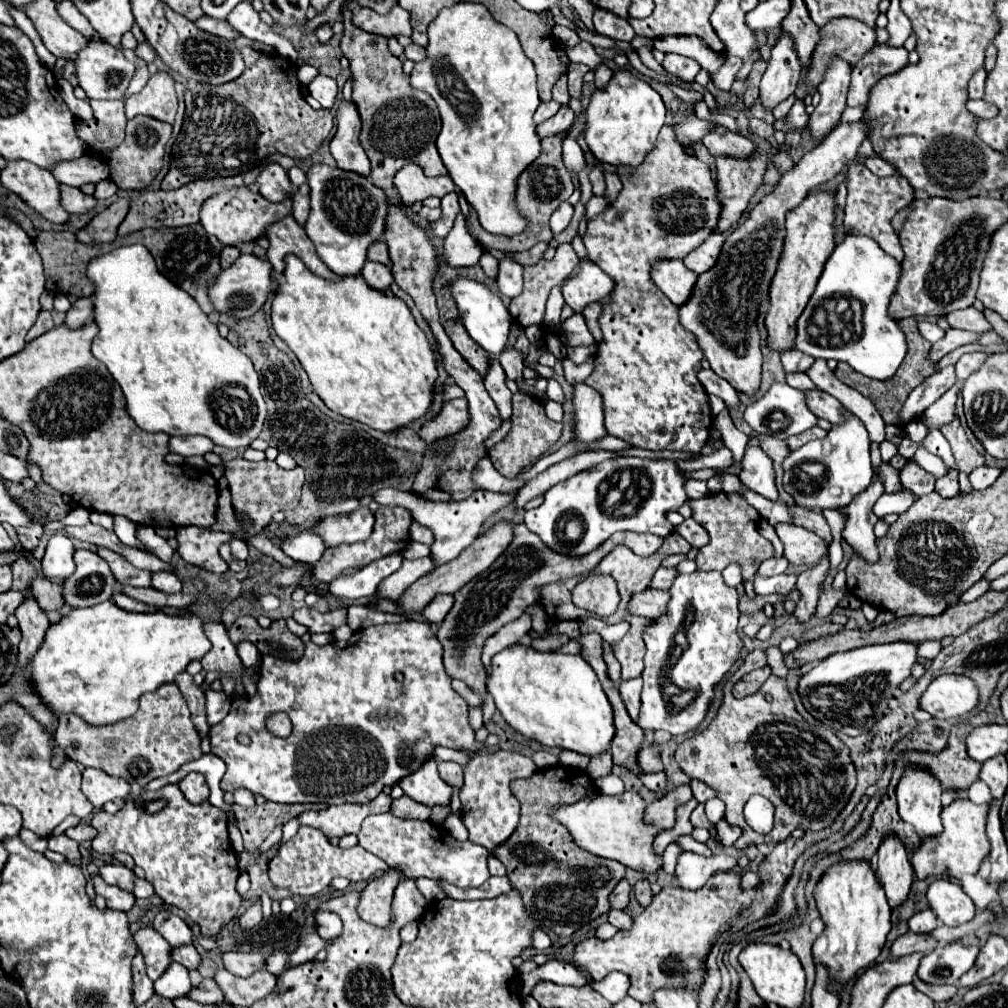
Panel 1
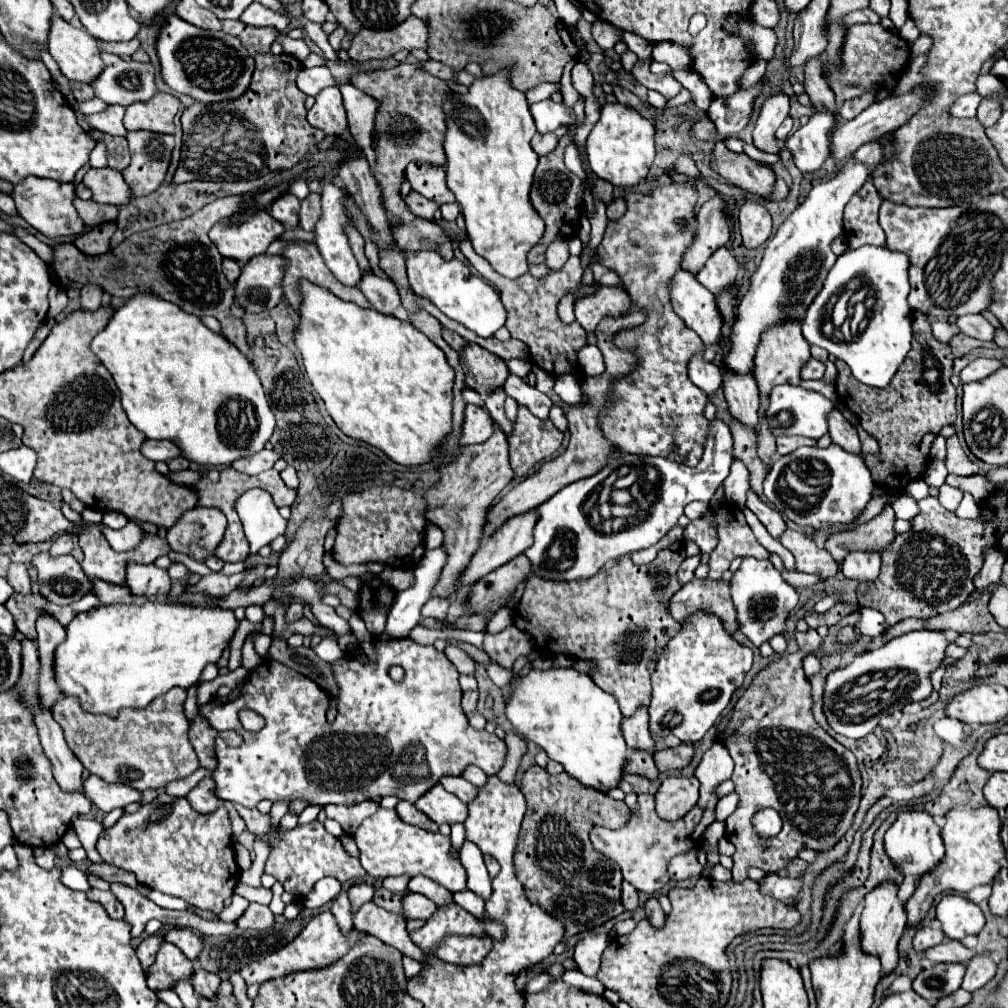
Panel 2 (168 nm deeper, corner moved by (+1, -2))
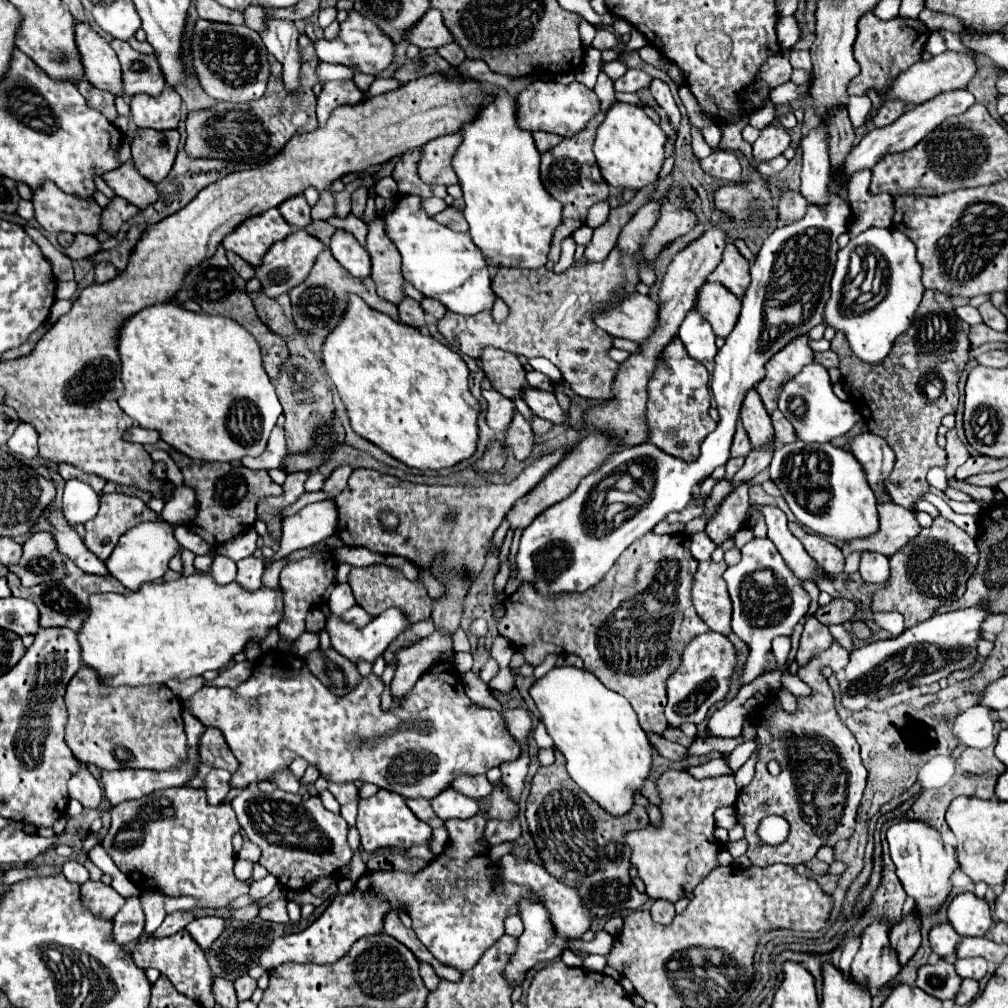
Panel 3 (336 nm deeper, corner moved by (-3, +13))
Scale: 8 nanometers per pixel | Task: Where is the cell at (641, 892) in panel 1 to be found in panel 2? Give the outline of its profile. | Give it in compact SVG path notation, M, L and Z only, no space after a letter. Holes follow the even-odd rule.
M652 897L650 901L646 901L646 905L644 905L644 911L646 911L646 919L650 921L650 925L652 925L654 929L660 929L660 927L664 927L666 913L662 911L662 907L660 907L660 903L658 903L658 899L656 899L656 897Z

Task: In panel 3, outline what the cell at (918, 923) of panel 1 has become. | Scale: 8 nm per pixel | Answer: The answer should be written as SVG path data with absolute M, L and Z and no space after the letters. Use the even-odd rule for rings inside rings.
M948 922L934 926L934 928L930 930L928 938L930 938L930 948L932 948L932 952L936 952L938 956L948 956L948 954L952 954L954 948L956 948L956 944L958 944L958 940L960 940L960 936L954 932L954 928L952 928Z

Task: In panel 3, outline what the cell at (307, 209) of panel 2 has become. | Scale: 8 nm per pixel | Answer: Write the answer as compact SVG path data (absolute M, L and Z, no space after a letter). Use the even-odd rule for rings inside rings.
M322 190L318 202L312 206L312 218L326 220L330 216L334 216L334 198L332 198L330 190Z

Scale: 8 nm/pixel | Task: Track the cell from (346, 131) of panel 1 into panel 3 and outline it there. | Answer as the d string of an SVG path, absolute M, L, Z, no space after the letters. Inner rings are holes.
M380 216L372 218L368 226L370 232L368 232L366 250L370 252L372 258L372 278L376 282L376 290L388 302L398 304L404 296L400 252L396 252L396 246L392 244L392 240L388 240L384 232L384 220Z

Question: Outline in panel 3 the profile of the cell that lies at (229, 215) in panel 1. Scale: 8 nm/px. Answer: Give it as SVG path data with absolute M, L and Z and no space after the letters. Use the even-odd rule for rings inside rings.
M270 208L260 216L252 216L244 220L238 228L234 228L224 240L222 246L226 250L236 252L252 266L260 264L262 254L276 242L286 238L292 232L290 224L280 216L278 208Z

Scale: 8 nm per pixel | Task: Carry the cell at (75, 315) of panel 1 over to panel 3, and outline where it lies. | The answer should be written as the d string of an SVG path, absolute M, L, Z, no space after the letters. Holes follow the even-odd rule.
M100 262L94 268L94 282L96 284L104 284L104 282L116 278L116 274L118 274L118 270L110 262Z

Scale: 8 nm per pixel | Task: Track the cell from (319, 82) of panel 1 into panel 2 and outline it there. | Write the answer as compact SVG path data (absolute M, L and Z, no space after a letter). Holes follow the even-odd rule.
M328 87L316 95L314 107L308 111L308 123L322 129L326 137L336 137L348 131L348 119L338 87Z

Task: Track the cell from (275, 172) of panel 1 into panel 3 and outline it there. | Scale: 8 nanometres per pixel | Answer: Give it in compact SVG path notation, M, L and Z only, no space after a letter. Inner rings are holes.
M302 194L288 198L288 202L284 200L284 204L280 204L278 210L284 216L284 220L294 228L306 228L310 224L310 206Z

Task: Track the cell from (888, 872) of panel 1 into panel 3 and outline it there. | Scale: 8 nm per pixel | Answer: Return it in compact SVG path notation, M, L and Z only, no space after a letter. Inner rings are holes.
M880 920L870 924L860 936L862 946L854 956L852 976L868 988L888 984L900 970L900 964L896 964L896 952L892 952L892 946L888 944L892 926L890 920Z

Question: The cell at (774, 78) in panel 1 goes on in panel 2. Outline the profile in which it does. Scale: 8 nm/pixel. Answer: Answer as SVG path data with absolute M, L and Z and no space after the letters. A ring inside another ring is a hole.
M778 93L766 99L766 103L760 109L760 117L754 127L754 147L764 153L780 153L776 129L782 125L782 121L788 117L790 101L786 93Z

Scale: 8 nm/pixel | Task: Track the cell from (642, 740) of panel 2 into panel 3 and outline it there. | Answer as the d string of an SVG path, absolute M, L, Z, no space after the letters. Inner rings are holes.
M646 732L646 736L648 736L652 748L654 748L658 754L662 754L664 758L670 758L670 760L684 760L684 758L686 758L686 748L684 748L684 746L680 746L680 744L676 744L676 742L670 742L670 740L666 740L664 736L660 736L660 734Z

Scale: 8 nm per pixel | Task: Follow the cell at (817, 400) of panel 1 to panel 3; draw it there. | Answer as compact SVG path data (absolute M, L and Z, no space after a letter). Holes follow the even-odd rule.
M870 432L852 436L848 444L856 460L864 466L872 490L876 492L884 490L884 480L888 478L892 464L894 464L892 448L880 436L870 434Z

